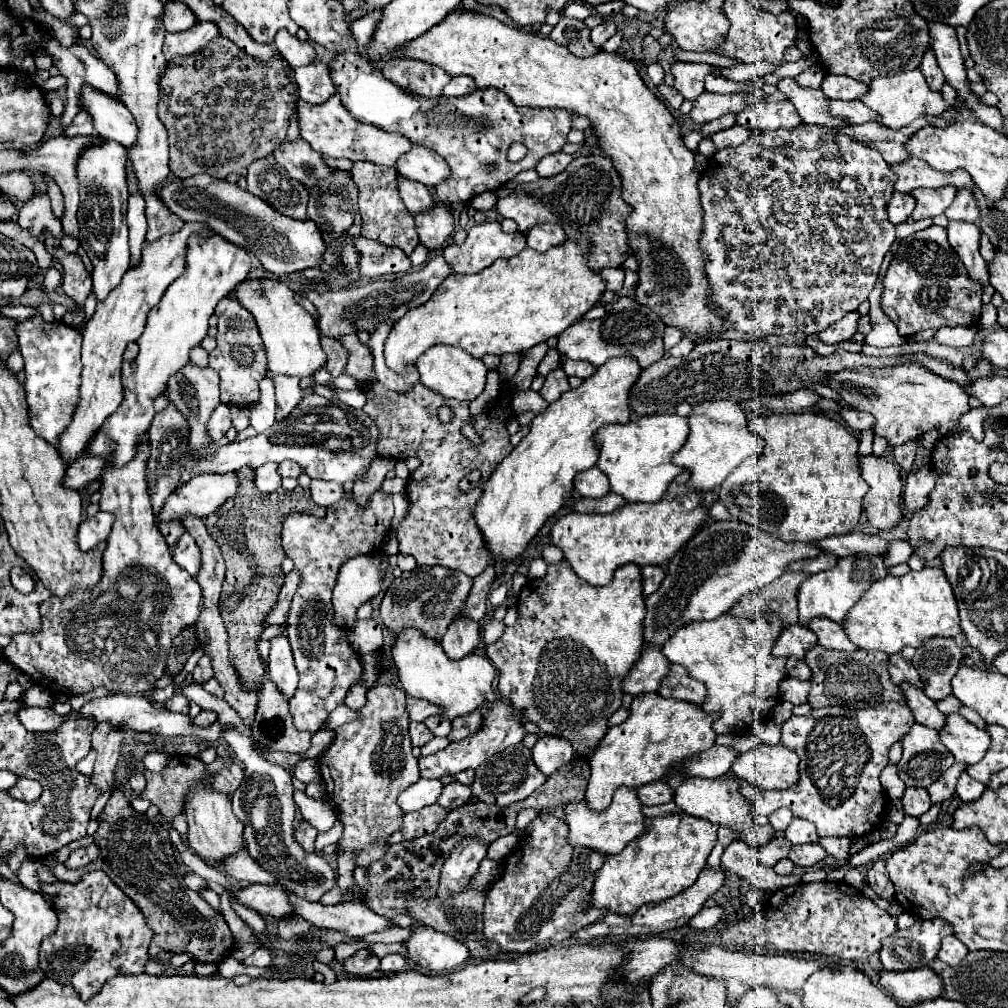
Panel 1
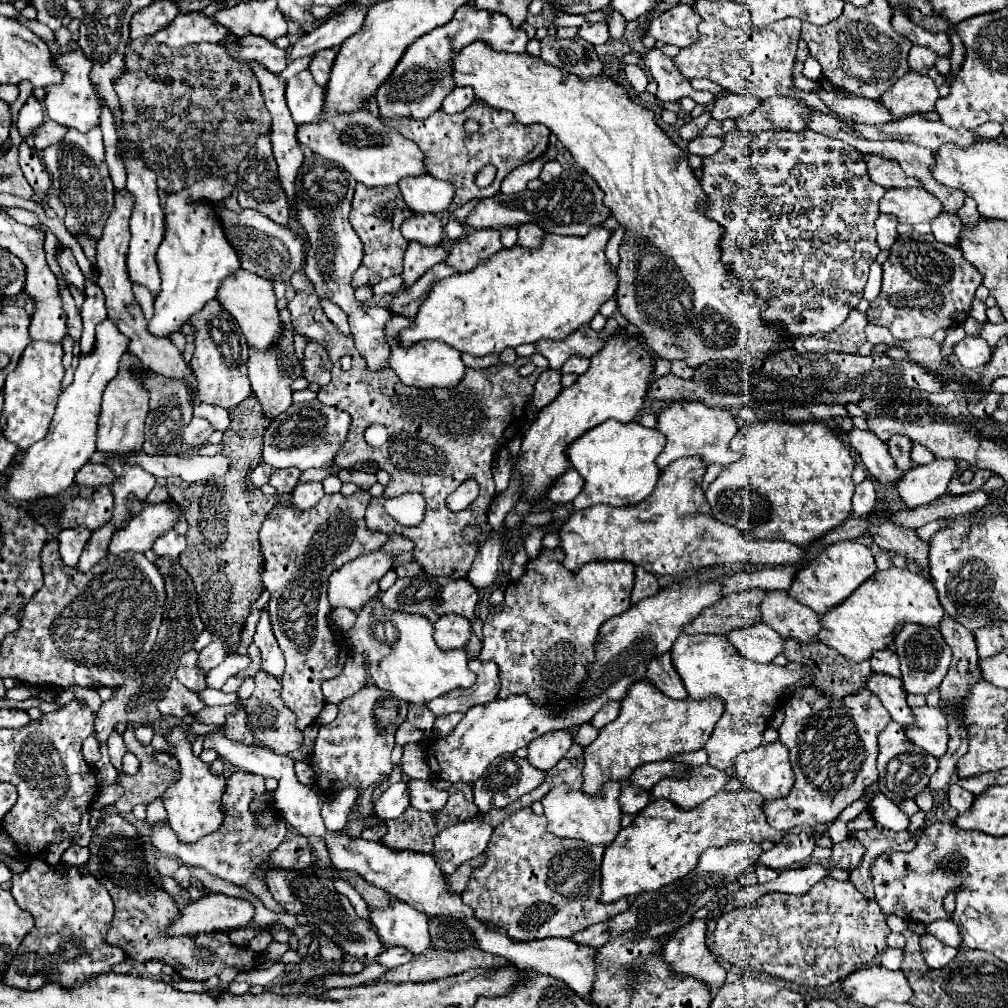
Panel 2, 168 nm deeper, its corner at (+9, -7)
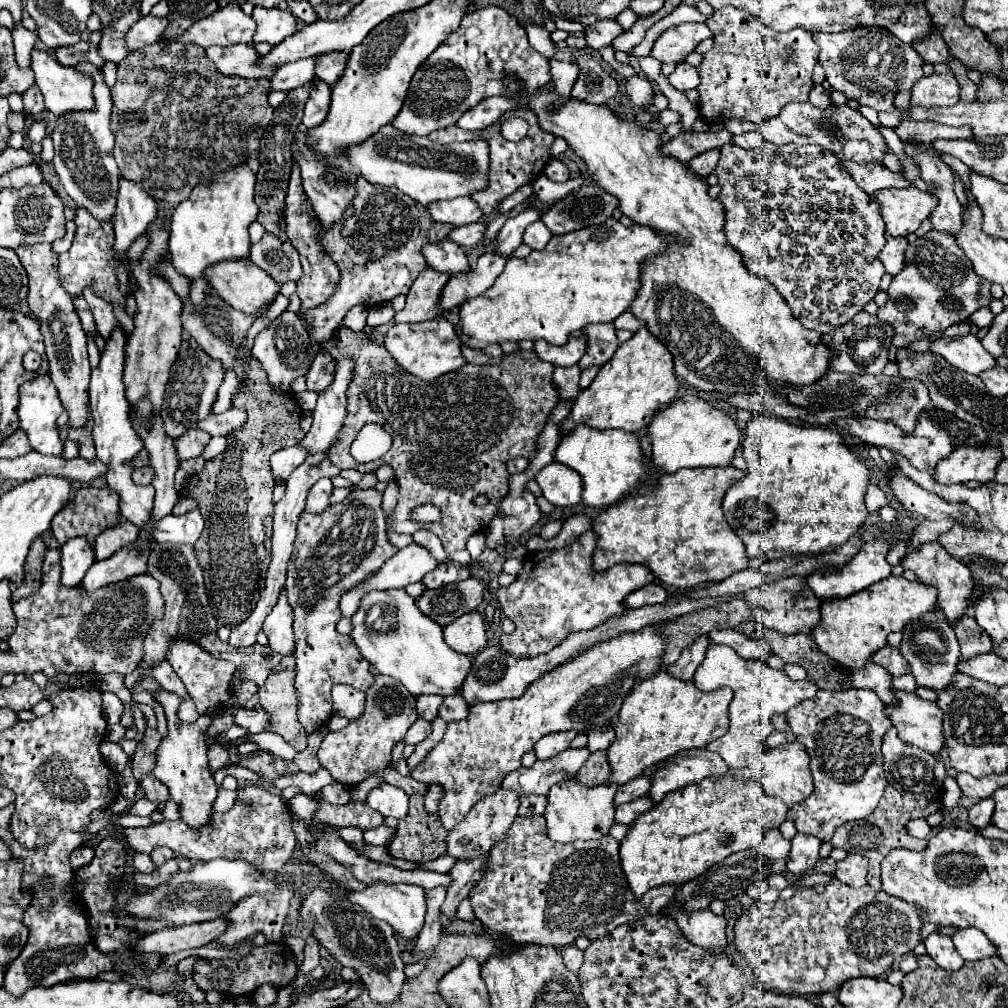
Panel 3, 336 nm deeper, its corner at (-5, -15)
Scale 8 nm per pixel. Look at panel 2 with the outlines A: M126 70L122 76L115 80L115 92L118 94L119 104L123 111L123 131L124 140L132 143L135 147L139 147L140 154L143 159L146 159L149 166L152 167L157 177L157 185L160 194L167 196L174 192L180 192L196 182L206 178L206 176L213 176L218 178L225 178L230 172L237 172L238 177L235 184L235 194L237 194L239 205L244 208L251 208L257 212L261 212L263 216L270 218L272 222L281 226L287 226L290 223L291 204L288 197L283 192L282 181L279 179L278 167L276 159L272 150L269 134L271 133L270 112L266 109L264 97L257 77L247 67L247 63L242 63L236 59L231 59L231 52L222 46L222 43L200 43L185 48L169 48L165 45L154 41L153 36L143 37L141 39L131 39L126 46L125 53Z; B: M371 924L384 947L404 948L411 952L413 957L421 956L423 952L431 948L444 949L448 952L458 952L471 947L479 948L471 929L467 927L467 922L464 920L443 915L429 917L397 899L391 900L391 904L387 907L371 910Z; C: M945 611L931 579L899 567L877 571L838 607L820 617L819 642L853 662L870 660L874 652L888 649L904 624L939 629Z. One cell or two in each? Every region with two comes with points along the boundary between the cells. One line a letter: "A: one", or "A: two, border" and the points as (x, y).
A: two, border (268, 136), (260, 135), (257, 138), (248, 154), (237, 166), (237, 171)
B: two, border (429, 917), (428, 933), (432, 947)
C: one

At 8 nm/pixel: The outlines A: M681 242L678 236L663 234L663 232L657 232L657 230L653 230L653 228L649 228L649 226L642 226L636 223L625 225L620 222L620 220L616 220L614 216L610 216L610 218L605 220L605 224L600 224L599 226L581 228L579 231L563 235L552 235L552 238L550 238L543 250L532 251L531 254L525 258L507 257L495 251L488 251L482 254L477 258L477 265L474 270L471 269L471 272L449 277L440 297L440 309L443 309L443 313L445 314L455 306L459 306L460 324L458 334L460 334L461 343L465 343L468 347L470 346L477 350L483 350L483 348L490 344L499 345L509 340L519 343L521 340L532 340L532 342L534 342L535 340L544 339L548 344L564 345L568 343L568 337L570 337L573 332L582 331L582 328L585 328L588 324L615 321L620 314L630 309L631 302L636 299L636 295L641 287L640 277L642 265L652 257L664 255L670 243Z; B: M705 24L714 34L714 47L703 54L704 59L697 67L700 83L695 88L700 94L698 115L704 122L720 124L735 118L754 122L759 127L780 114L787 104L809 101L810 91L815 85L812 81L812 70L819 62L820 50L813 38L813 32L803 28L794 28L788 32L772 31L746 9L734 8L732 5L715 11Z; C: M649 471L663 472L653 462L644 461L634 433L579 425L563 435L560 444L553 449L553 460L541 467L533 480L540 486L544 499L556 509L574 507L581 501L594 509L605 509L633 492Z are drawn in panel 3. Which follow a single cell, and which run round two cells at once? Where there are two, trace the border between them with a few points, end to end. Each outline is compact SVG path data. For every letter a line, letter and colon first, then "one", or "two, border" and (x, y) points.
A: two, border (509, 257), (490, 287), (483, 293), (466, 299), (459, 306)
B: one
C: two, border (553, 459), (568, 465), (577, 473), (581, 480), (582, 500)

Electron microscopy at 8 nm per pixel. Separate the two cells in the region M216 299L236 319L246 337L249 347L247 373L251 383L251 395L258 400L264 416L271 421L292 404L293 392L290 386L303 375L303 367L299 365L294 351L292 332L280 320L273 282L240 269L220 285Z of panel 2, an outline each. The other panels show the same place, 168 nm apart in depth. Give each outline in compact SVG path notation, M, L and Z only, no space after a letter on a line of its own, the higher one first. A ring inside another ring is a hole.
M240 269L220 285L216 296L220 305L232 315L242 329L248 347L266 352L282 339L284 323L280 320L280 310L276 305L278 298L274 295L273 282L265 280L252 272Z
M284 325L282 339L278 340L273 348L267 349L266 352L249 348L247 373L251 383L251 395L261 404L264 416L270 421L292 404L293 392L290 386L294 380L303 375L303 367L299 365L294 350L293 335L286 325Z

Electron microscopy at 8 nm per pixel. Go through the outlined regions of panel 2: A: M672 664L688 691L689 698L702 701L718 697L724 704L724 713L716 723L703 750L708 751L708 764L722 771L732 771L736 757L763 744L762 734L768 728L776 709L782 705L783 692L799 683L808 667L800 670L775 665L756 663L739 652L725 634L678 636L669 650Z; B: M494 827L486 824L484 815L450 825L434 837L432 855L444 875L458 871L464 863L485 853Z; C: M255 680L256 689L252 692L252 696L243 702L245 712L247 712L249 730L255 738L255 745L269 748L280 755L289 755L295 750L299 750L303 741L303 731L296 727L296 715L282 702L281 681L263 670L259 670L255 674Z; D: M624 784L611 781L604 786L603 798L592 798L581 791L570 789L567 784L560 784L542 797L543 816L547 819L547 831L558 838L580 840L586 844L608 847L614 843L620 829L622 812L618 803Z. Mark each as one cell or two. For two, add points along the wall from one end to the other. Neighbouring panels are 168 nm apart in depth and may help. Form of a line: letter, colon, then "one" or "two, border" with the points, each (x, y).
A: one
B: one
C: one
D: one

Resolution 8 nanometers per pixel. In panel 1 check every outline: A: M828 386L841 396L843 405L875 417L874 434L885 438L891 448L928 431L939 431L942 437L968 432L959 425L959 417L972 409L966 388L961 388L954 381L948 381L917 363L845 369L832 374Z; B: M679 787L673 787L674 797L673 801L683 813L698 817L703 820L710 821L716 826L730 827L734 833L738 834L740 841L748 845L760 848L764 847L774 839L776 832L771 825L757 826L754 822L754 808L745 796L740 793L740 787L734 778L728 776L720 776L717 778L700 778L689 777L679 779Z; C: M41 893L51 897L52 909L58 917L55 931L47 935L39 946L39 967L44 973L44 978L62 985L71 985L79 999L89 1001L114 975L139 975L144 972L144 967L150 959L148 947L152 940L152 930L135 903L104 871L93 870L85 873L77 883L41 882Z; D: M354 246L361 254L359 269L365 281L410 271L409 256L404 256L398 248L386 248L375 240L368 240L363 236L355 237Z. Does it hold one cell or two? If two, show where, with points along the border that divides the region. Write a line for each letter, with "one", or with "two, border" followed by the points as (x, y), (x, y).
A: one
B: one
C: one
D: one

